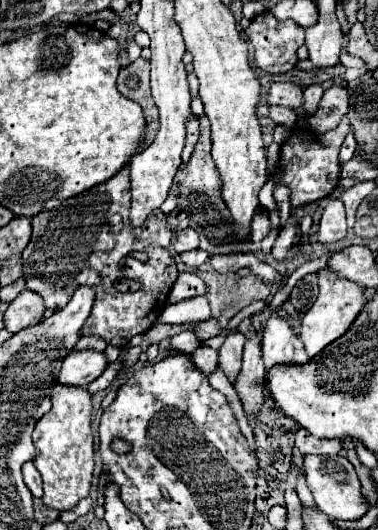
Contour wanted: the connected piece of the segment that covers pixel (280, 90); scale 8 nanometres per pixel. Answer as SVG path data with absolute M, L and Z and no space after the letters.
M273 81L269 95L267 95L267 105L285 105L285 107L299 111L301 103L303 103L301 93L303 93L301 87L295 87L295 85L283 83L283 81Z

